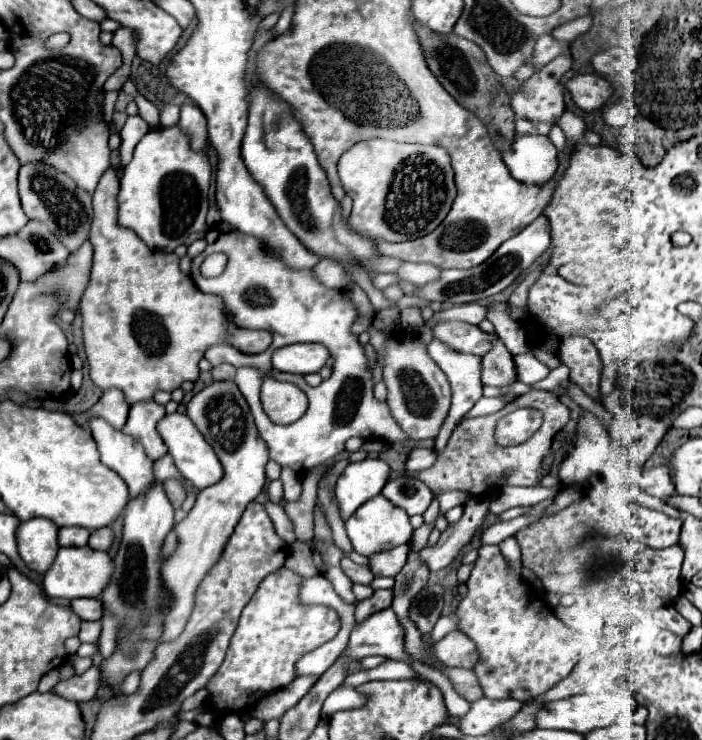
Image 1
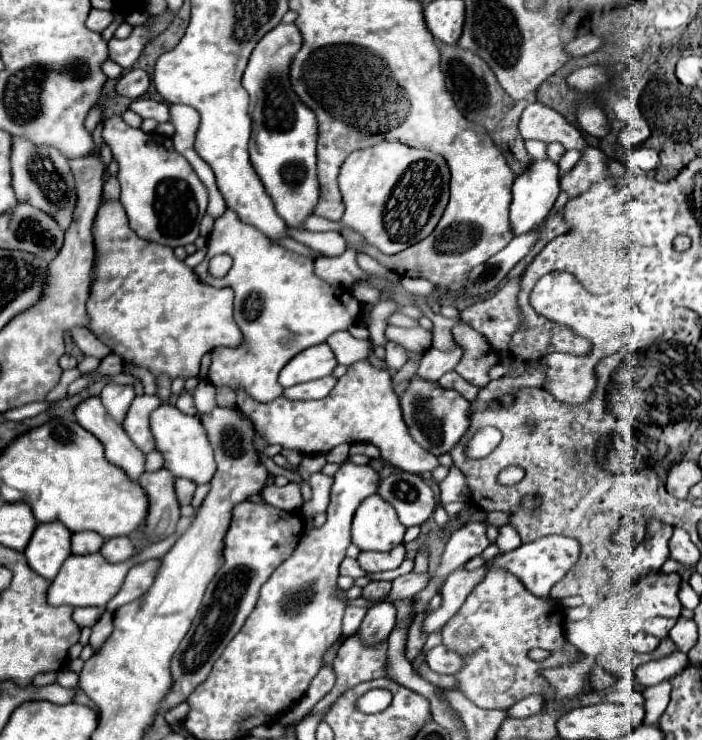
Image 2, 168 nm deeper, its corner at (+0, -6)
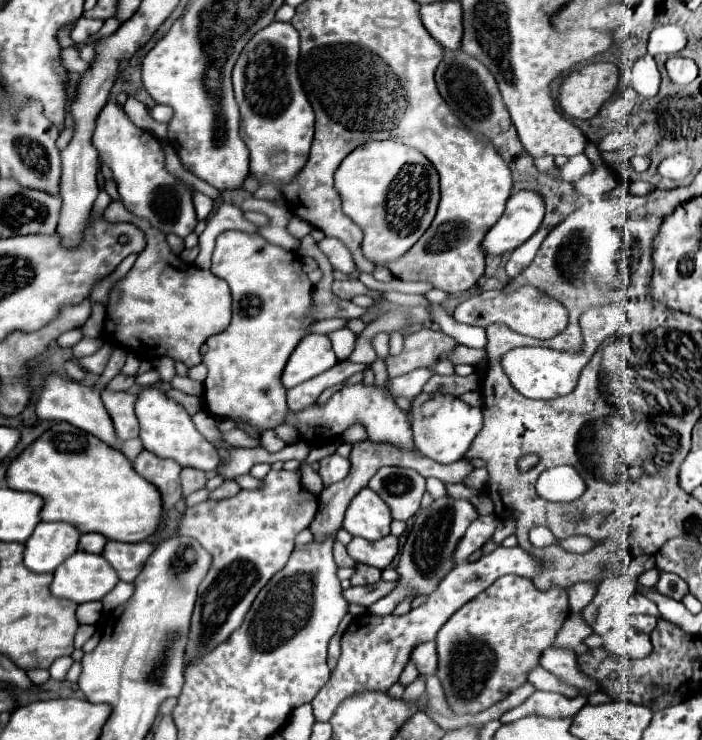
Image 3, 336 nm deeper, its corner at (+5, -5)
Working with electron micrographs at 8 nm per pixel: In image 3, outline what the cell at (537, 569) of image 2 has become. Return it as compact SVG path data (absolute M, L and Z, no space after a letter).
M501 545L493 553L483 555L475 563L463 561L463 563L455 565L447 573L447 577L439 583L437 591L421 607L411 609L407 615L401 615L401 617L395 617L395 615L375 617L371 613L357 615L351 621L351 625L347 627L347 631L343 633L341 657L337 661L335 671L331 671L331 679L327 681L327 685L323 685L323 689L311 701L315 719L329 721L331 715L335 713L335 709L347 697L351 697L359 691L387 691L391 685L395 685L399 681L403 667L409 661L411 649L419 643L435 639L437 631L457 609L461 609L467 601L471 601L473 597L483 593L495 579L499 579L507 573L533 579L541 567L543 567L543 563L537 561L527 551L523 551L519 545L511 547L511 549Z

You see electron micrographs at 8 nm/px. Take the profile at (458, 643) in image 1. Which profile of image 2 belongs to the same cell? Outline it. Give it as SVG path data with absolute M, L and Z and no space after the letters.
M440 644L440 646L434 646L432 650L428 650L426 662L438 674L456 674L464 660L460 658L460 654L446 650L446 646Z

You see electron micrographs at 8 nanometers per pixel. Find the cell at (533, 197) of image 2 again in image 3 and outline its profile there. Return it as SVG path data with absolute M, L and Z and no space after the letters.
M533 191L513 193L507 201L505 213L495 223L495 227L485 235L481 249L489 257L517 249L541 227L543 215L545 205L537 193Z

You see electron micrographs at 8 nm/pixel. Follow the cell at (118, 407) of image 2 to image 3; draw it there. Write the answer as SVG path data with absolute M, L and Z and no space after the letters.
M119 373L119 375L115 375L111 379L111 383L107 385L107 389L111 389L111 391L127 391L133 383L135 383L135 377L125 377L123 373Z

